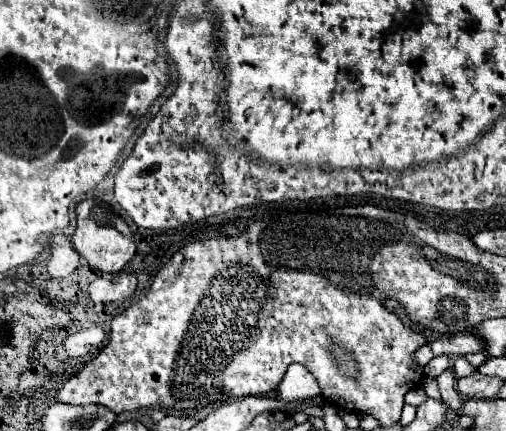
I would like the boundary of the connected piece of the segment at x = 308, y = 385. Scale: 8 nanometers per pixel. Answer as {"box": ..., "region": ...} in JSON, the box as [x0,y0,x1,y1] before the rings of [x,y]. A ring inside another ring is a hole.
{"box":[278,365,320,401],"region":[[[290,365],[282,383],[278,385],[278,399],[282,401],[298,401],[320,395],[320,385],[314,381],[312,373],[304,365]]]}

